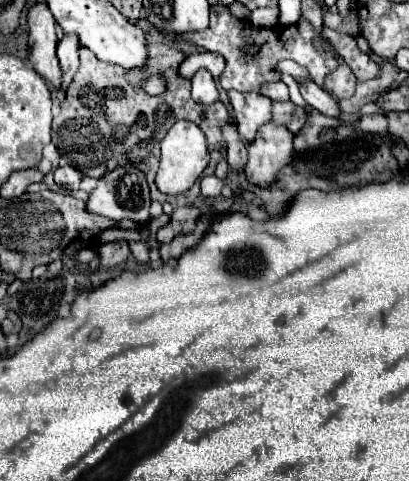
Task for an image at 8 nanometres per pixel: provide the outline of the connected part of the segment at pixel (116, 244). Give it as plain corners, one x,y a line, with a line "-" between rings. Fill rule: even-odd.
110,241
98,247
98,257
100,257
100,267
102,269
114,269
122,265
130,255
128,243
126,241

